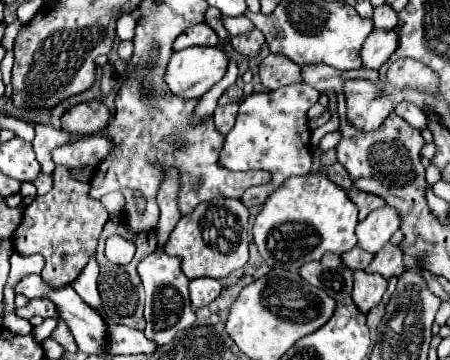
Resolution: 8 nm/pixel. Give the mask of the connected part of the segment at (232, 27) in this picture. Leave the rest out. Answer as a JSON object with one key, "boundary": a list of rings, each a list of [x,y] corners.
{"boundary":[[[224,16],[222,22],[224,22],[224,28],[228,30],[230,36],[238,36],[238,34],[250,32],[250,28],[254,28],[254,24],[246,16],[240,16],[240,18],[228,18],[228,16]]]}

